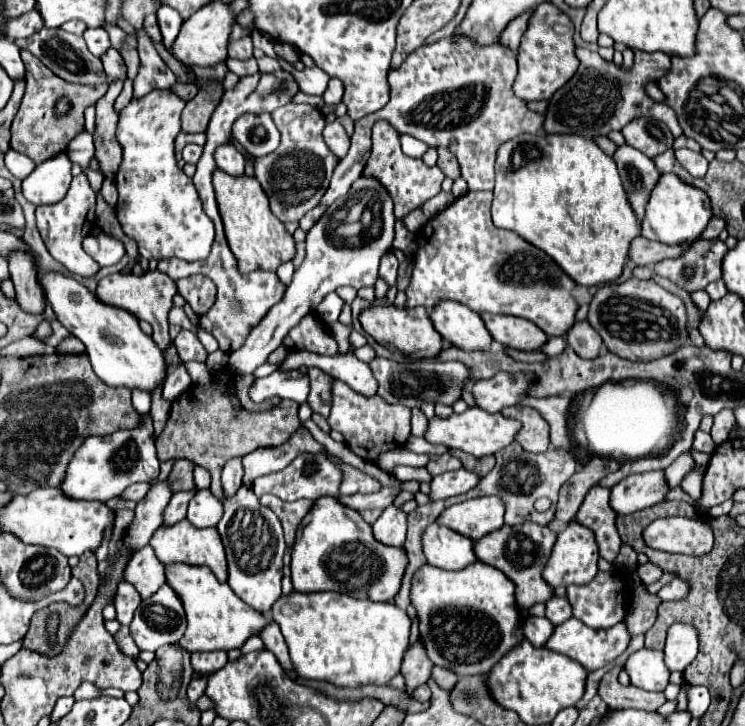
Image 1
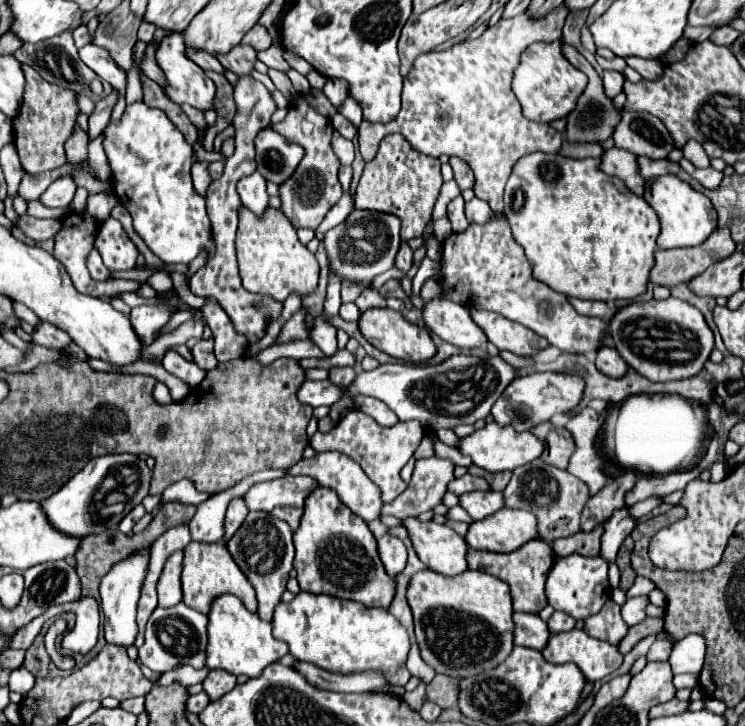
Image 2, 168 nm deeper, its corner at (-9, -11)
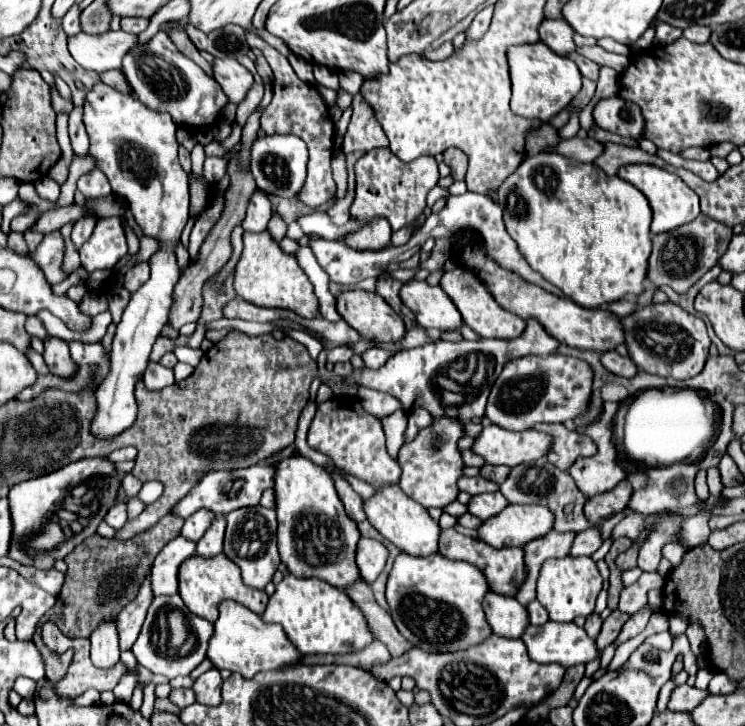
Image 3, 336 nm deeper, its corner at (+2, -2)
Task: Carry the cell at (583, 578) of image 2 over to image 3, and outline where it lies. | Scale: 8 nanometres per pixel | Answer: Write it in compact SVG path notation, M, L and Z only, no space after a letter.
M590 556L584 558L548 558L538 576L538 600L548 610L550 620L572 622L576 616L588 616L594 610L596 596L602 590L602 576Z

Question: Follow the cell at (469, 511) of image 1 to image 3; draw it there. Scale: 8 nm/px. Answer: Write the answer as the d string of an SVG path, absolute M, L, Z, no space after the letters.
M508 504L500 514L484 520L476 532L478 538L484 540L486 544L494 548L504 548L504 546L524 546L526 542L544 536L548 530L552 530L552 512L546 506L540 504Z

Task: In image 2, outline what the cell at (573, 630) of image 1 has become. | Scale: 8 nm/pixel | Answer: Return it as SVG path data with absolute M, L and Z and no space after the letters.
M581 629L551 635L541 653L549 663L575 663L587 681L605 679L623 661L623 655L615 645L593 639Z

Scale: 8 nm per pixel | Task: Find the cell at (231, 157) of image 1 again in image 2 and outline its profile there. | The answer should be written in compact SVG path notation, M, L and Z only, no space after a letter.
M257 171L237 183L237 191L243 205L257 217L263 217L263 213L269 209L269 195L265 185L267 185L265 179Z

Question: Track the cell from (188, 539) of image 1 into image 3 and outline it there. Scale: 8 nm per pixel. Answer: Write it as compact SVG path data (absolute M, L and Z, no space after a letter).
M194 554L192 558L188 558L188 562L180 564L178 582L180 582L178 594L184 600L184 604L188 606L188 610L210 622L214 622L218 618L218 604L222 600L236 600L256 614L262 614L268 604L266 592L244 586L242 578L240 578L240 568L236 564L232 564L230 558L224 554L216 554L216 558L200 558L198 554Z

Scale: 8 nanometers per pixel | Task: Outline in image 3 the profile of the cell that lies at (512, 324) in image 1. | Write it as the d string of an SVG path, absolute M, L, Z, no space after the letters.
M454 268L454 270L448 270L444 272L442 280L440 280L440 286L442 290L450 296L450 300L456 304L458 312L462 314L464 318L464 324L470 326L476 334L480 334L482 338L500 338L500 340L512 340L516 336L520 336L526 328L526 322L516 316L516 314L510 314L506 312L504 308L496 306L494 298L490 296L490 292L486 290L486 286L468 270L462 270L462 268Z

